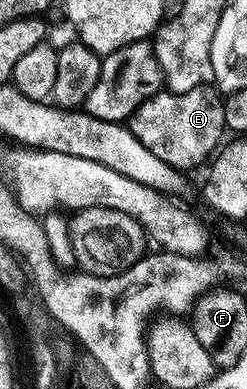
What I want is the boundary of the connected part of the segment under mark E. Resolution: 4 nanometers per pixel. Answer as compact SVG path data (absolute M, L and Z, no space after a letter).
M212 85L190 89L186 93L162 89L138 105L126 126L150 153L154 153L154 157L166 161L171 167L185 169L194 166L226 135L224 100L221 92Z

